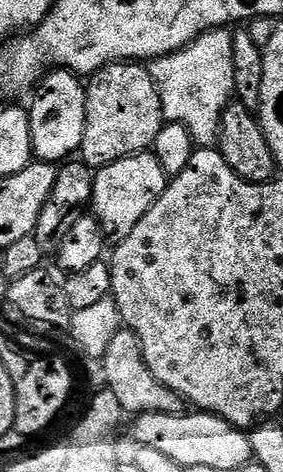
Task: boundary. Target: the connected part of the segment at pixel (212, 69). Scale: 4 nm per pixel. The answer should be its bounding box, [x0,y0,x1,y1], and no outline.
[148,28,234,148]

